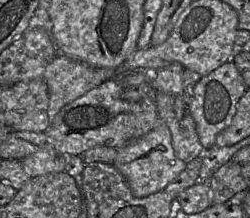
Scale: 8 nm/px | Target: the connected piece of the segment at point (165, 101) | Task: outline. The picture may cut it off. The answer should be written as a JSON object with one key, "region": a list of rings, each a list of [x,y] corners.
{"region":[[[134,69],[105,81],[64,106],[45,133],[57,153],[81,156],[98,146],[119,149],[159,125],[169,128],[172,146],[179,159],[189,162],[205,152],[183,98],[156,91],[147,70]]]}

